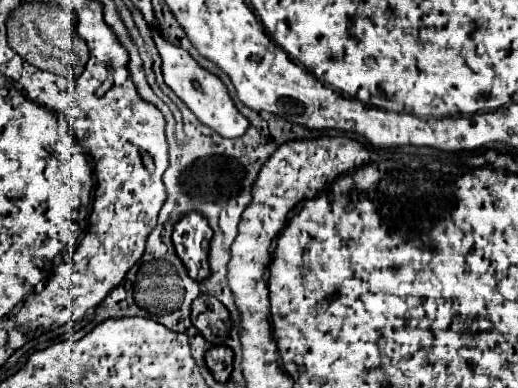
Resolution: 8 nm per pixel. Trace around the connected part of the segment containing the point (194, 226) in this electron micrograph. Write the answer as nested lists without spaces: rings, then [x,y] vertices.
[[[191,212],[183,216],[173,230],[173,246],[177,250],[177,256],[185,264],[189,276],[197,282],[203,282],[209,274],[209,242],[211,242],[213,230],[209,228],[207,220]]]

